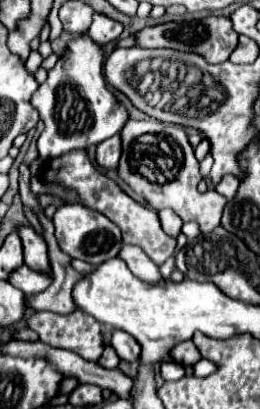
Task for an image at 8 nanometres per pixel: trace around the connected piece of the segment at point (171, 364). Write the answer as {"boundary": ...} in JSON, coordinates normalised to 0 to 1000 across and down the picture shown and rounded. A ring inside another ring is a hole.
{"boundary":[[[638,883],[638,888],[623,888],[615,912],[623,912],[623,922],[631,922],[638,932],[685,932],[685,927],[700,927],[700,922],[715,917],[708,897],[685,892],[677,883]]]}

